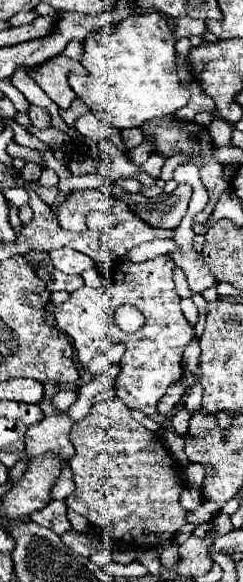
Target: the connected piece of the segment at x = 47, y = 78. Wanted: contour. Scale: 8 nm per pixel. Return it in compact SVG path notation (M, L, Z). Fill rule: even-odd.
M59 55L39 65L33 73L33 79L49 95L49 99L59 105L59 109L67 109L77 97L67 81L71 73L87 75L87 69L79 61L71 61L69 57Z

